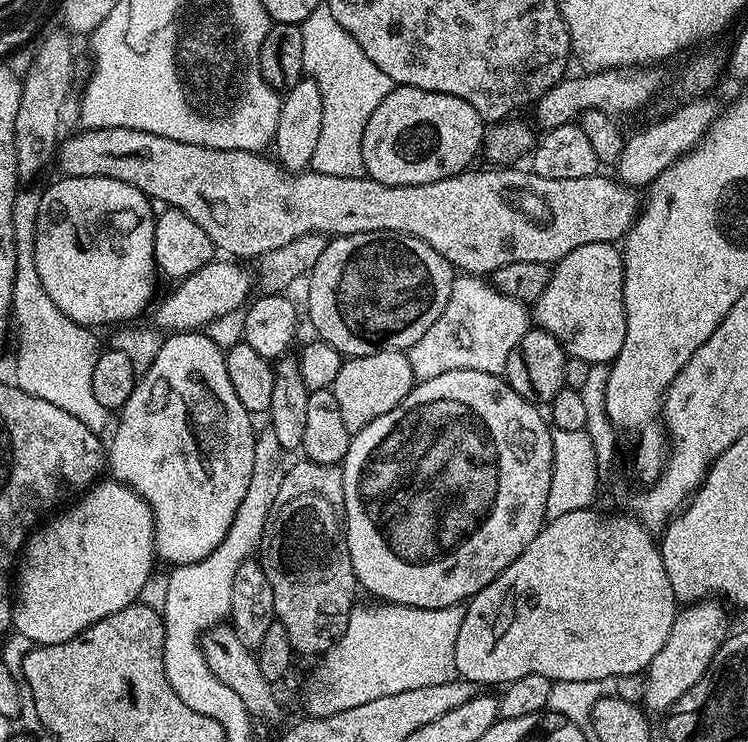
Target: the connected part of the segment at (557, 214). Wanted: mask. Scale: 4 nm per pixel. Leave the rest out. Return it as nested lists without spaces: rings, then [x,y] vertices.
[[[90,128],[80,130],[77,136],[72,136],[69,140],[64,138],[59,141],[59,156],[61,173],[64,176],[77,176],[78,178],[118,178],[118,182],[126,182],[130,186],[142,190],[142,194],[148,197],[149,200],[153,202],[159,202],[161,200],[161,205],[176,208],[180,212],[186,213],[190,218],[194,218],[194,222],[198,222],[198,226],[202,226],[202,230],[206,230],[206,234],[210,238],[212,245],[228,258],[244,258],[240,256],[261,258],[266,254],[270,254],[271,251],[278,250],[279,247],[286,246],[294,241],[294,239],[302,237],[302,234],[310,234],[311,232],[320,232],[327,238],[349,236],[350,234],[366,234],[367,232],[397,232],[403,236],[413,236],[422,242],[426,242],[426,246],[438,250],[438,254],[442,254],[442,258],[446,258],[446,262],[450,262],[453,269],[459,270],[461,273],[491,274],[510,262],[542,262],[543,264],[552,266],[566,254],[570,254],[570,250],[578,250],[578,246],[590,246],[590,242],[611,244],[613,242],[623,241],[638,215],[638,200],[636,204],[637,193],[633,189],[627,188],[625,184],[620,183],[619,180],[613,178],[611,175],[608,175],[608,177],[603,176],[603,174],[587,176],[586,178],[542,178],[537,172],[533,172],[527,167],[524,167],[524,169],[506,168],[510,166],[492,166],[494,168],[490,169],[489,172],[469,170],[467,172],[460,172],[457,176],[442,178],[438,182],[426,182],[418,186],[386,186],[382,182],[365,178],[364,176],[359,176],[358,178],[338,178],[334,174],[322,174],[321,172],[313,172],[311,170],[290,173],[286,169],[281,168],[275,159],[269,158],[267,160],[267,155],[258,152],[207,148],[206,146],[198,146],[197,144],[178,142],[174,138],[162,138],[158,134],[150,134],[146,130],[130,130],[129,128]]]

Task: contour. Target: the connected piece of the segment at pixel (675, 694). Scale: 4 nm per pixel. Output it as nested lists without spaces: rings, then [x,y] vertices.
[[[709,598],[698,600],[695,604],[681,607],[674,618],[674,626],[658,654],[650,661],[643,673],[646,694],[642,701],[643,707],[649,713],[667,713],[706,674],[714,654],[722,647],[730,635],[728,629],[728,612],[719,599]]]

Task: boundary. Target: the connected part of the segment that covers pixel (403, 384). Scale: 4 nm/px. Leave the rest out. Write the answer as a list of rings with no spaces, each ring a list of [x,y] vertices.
[[[382,350],[378,354],[365,356],[349,356],[341,363],[338,378],[334,378],[331,389],[334,399],[342,413],[342,422],[350,433],[358,433],[374,418],[382,418],[382,414],[390,414],[406,394],[417,383],[414,370],[410,370],[410,358],[407,352],[398,350]]]

